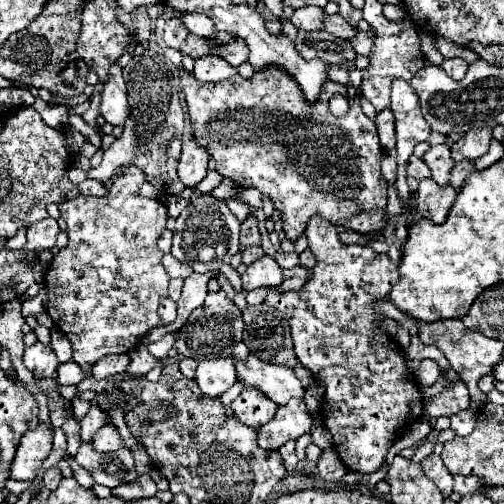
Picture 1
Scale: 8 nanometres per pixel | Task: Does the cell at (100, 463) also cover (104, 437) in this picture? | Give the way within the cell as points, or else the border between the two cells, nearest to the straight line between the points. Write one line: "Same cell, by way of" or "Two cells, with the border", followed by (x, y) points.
Two cells, with the border (90, 442), (93, 445), (93, 450), (96, 450), (98, 453), (114, 453), (114, 451), (120, 450), (123, 447)

